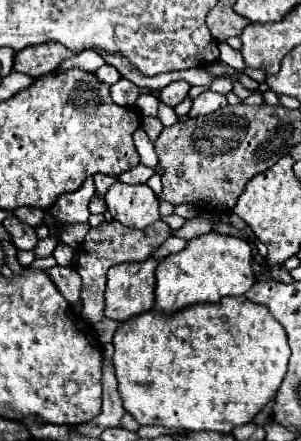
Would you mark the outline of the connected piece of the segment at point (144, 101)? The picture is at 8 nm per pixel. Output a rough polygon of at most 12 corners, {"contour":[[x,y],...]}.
{"contour":[[140,94],[136,108],[142,116],[158,114],[158,98]]}

